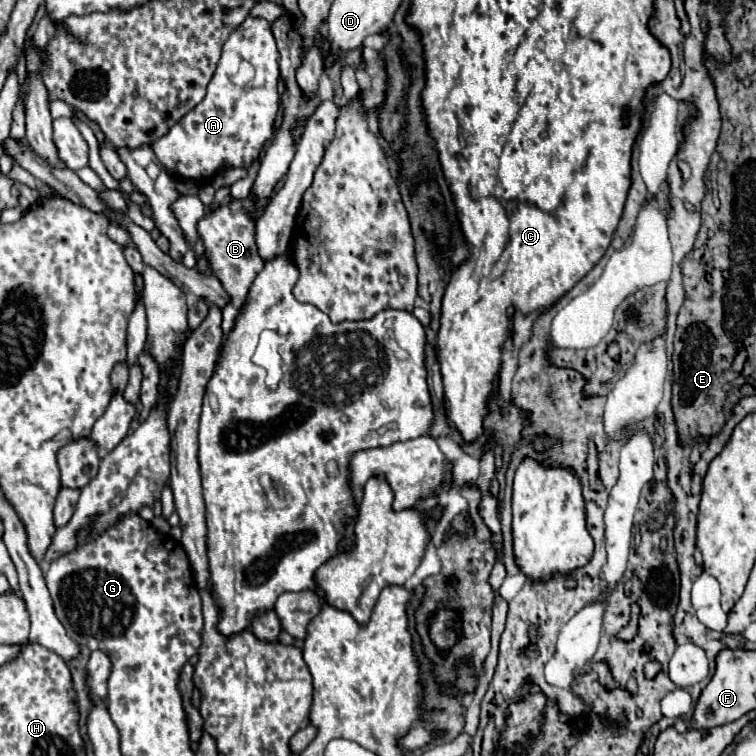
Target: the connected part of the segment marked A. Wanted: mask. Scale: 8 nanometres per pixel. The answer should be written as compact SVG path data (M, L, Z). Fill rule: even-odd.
M250 16L250 20L244 20L230 34L222 48L222 60L208 84L206 98L172 126L166 136L152 144L156 158L170 176L206 184L224 166L250 166L252 160L258 158L264 142L272 138L272 124L278 110L278 58L278 48L266 20ZM240 58L256 68L256 76L242 86L232 82Z

